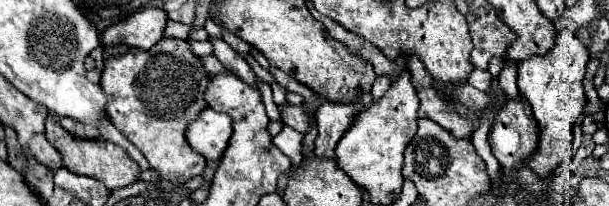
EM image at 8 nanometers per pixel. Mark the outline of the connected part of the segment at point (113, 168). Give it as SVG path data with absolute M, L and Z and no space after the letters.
M50 117L46 121L44 135L54 145L54 149L62 155L64 165L68 167L68 171L72 171L76 175L92 177L92 179L100 181L106 189L120 189L120 187L128 187L128 185L140 181L140 167L138 167L138 163L134 159L130 159L128 153L122 147L114 145L112 141L96 139L94 143L86 143L82 139L74 139L70 133L62 131L60 123L54 123Z

